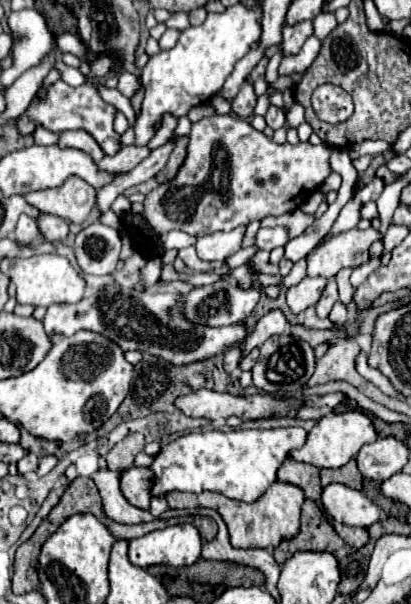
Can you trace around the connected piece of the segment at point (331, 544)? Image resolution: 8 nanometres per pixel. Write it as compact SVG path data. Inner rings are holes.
M305 500L301 512L301 530L295 538L283 540L275 548L275 560L283 564L297 550L323 550L331 552L337 560L351 554L351 546L333 530L333 526L327 522L325 514L313 500Z

